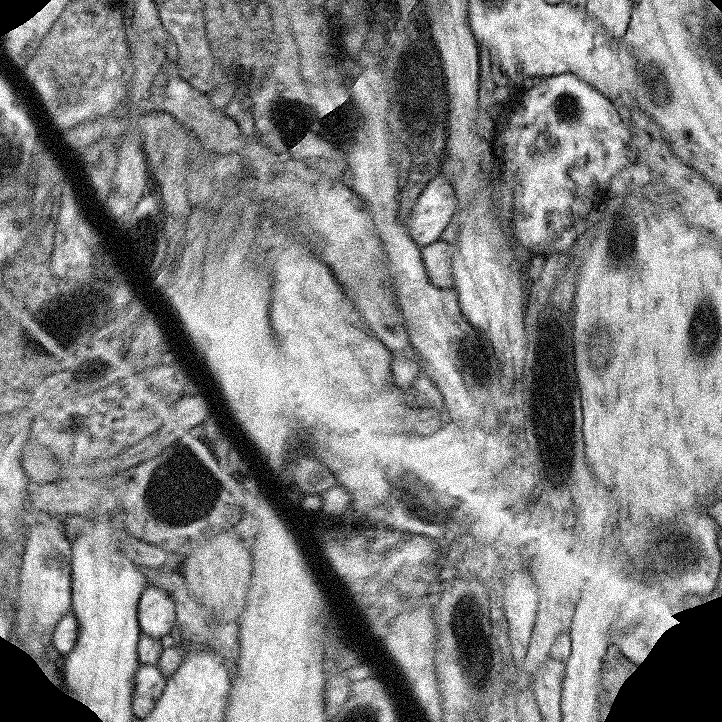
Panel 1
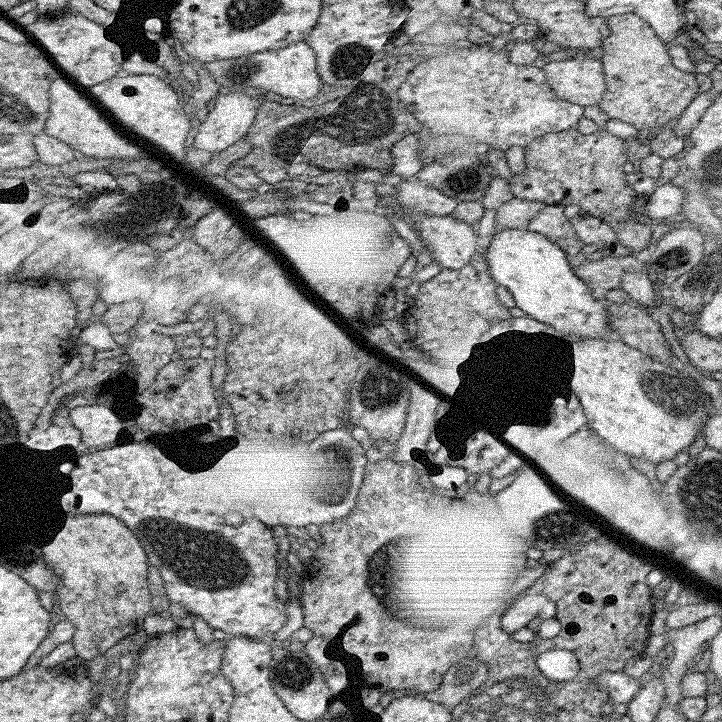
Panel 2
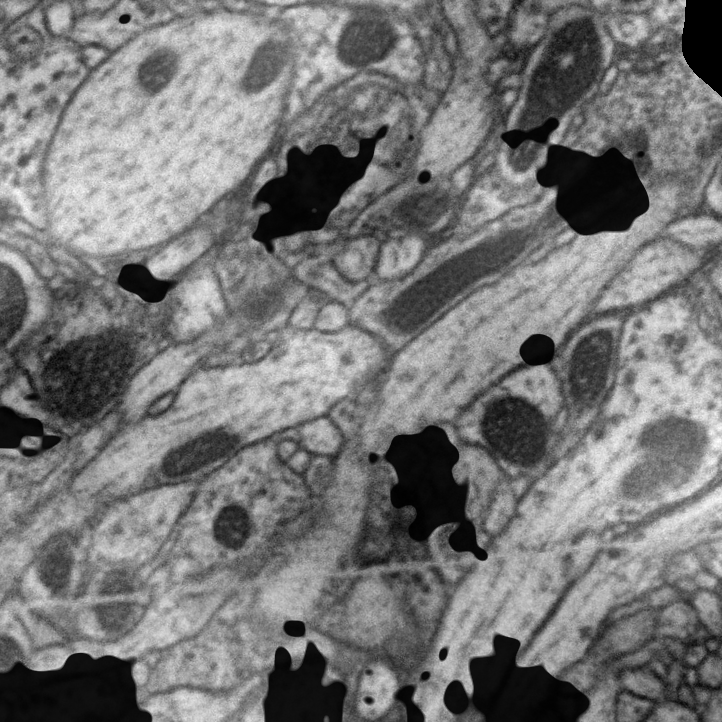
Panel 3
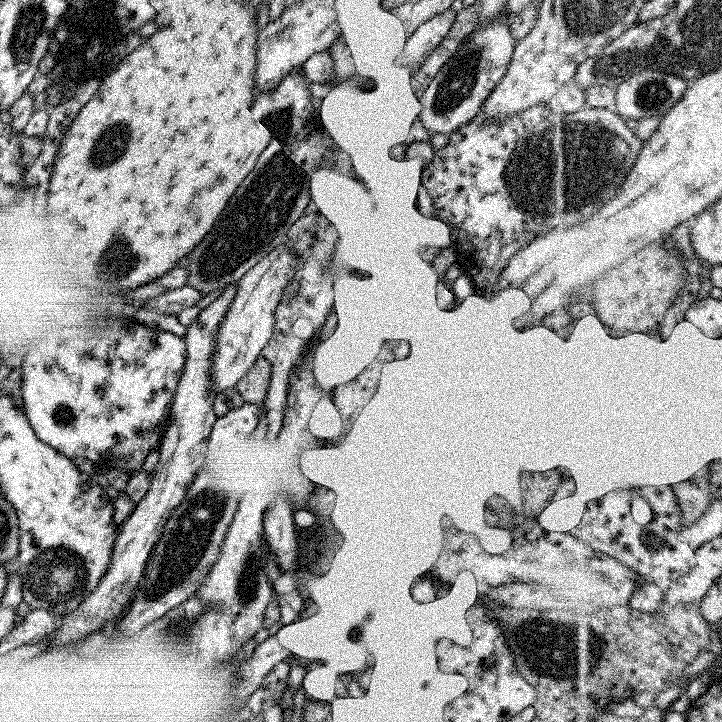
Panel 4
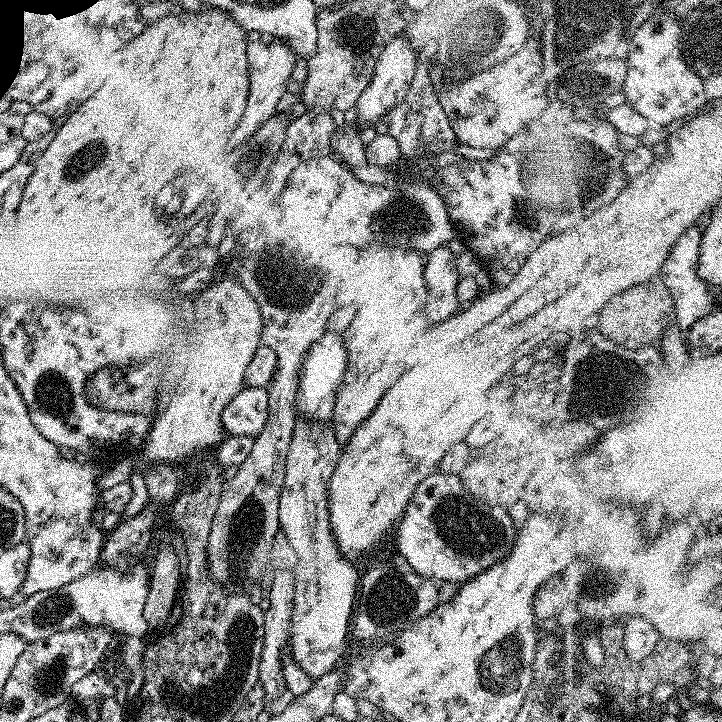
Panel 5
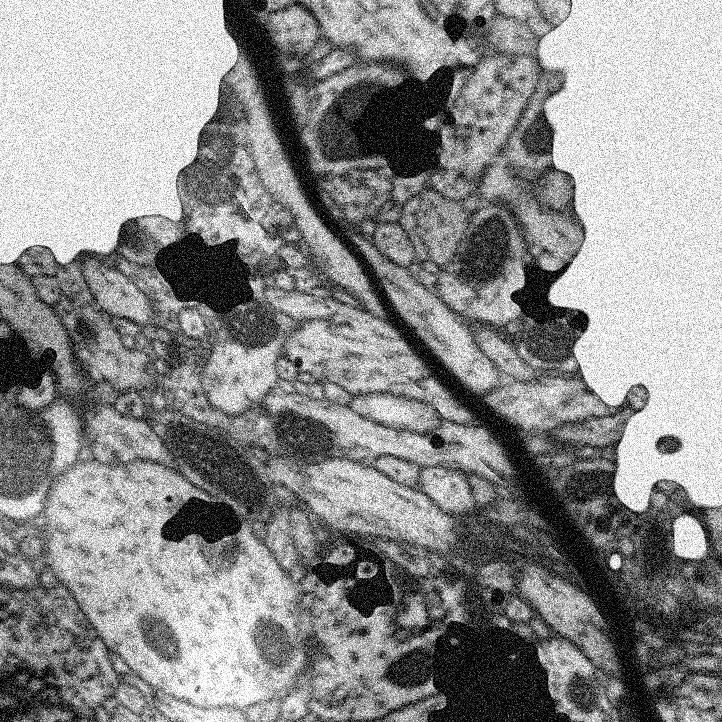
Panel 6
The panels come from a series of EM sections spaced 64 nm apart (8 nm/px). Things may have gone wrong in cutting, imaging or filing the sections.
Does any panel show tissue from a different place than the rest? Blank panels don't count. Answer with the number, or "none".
2

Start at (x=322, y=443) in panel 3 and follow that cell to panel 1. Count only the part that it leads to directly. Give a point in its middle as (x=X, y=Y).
(x=345, y=452)

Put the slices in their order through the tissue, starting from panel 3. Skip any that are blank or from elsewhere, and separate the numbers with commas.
3, 5, 6, 1, 4

